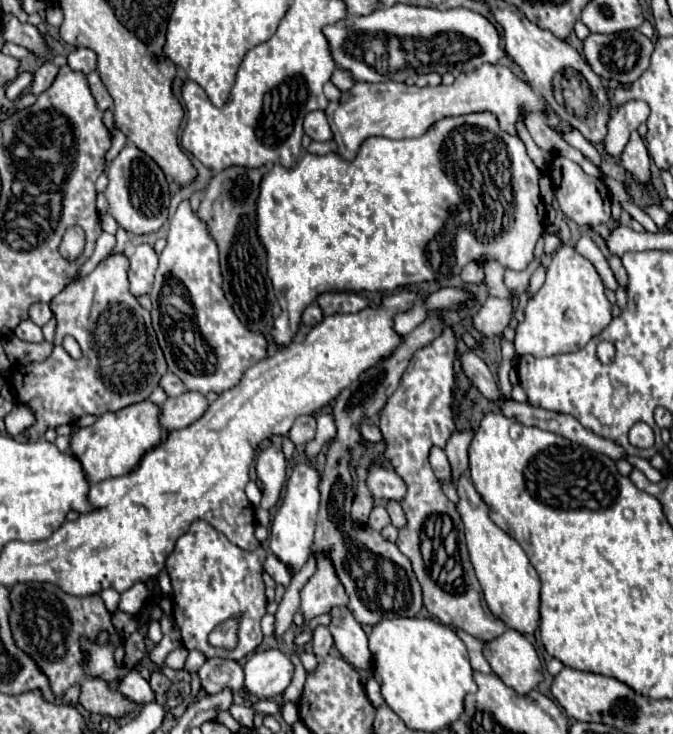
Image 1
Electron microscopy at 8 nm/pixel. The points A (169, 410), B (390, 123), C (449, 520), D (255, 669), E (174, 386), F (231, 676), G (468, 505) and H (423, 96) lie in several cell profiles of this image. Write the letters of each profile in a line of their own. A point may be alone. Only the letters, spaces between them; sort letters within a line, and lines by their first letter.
A
B H
C
D
E
F
G

